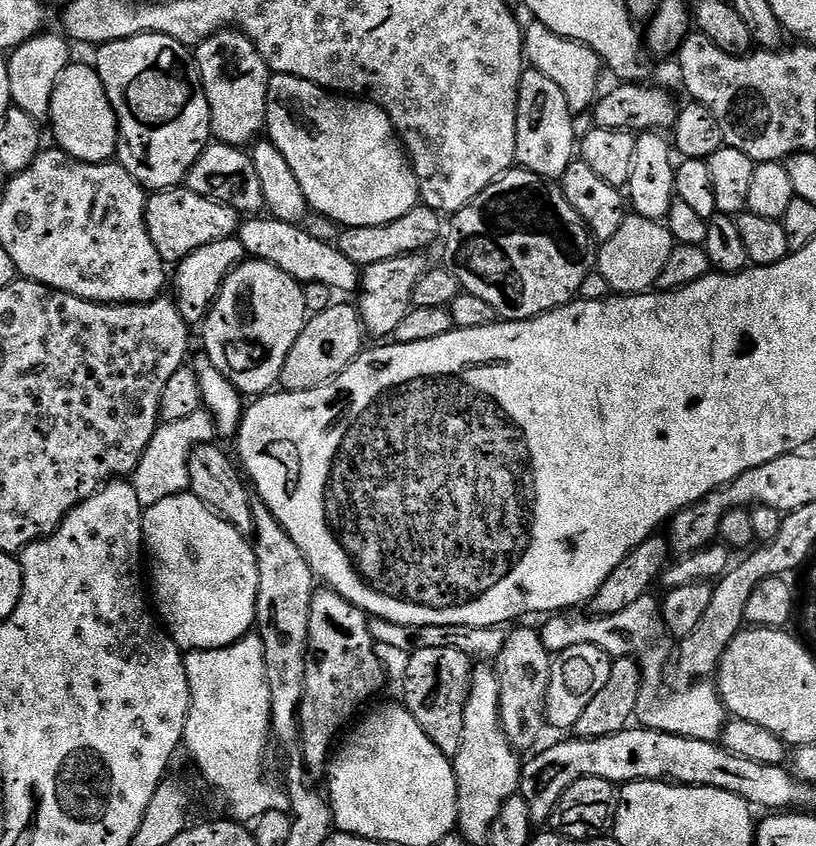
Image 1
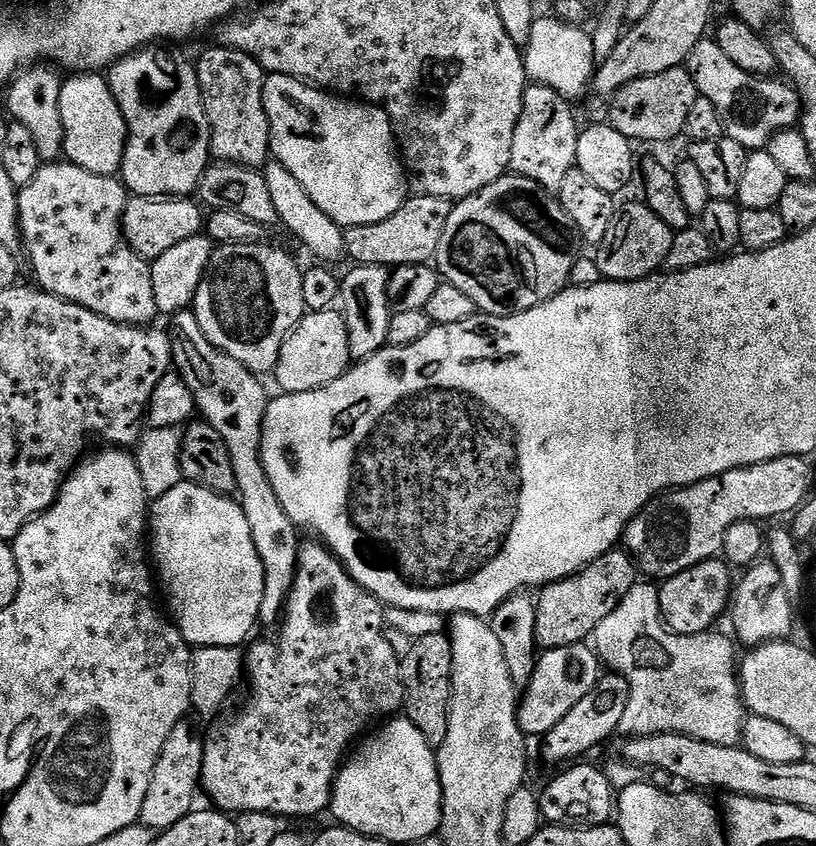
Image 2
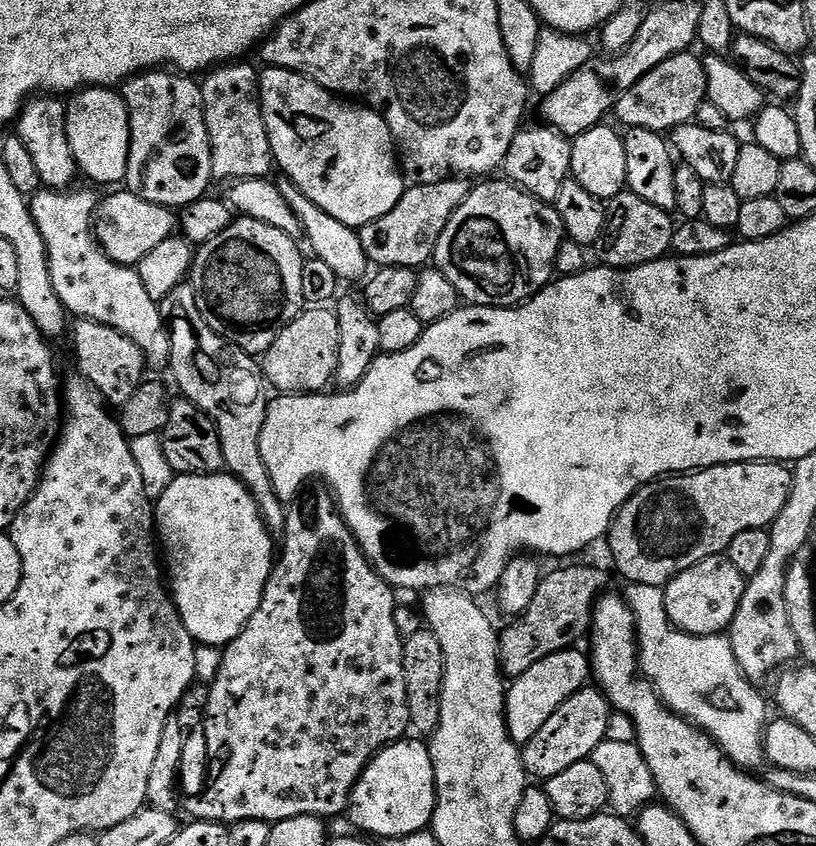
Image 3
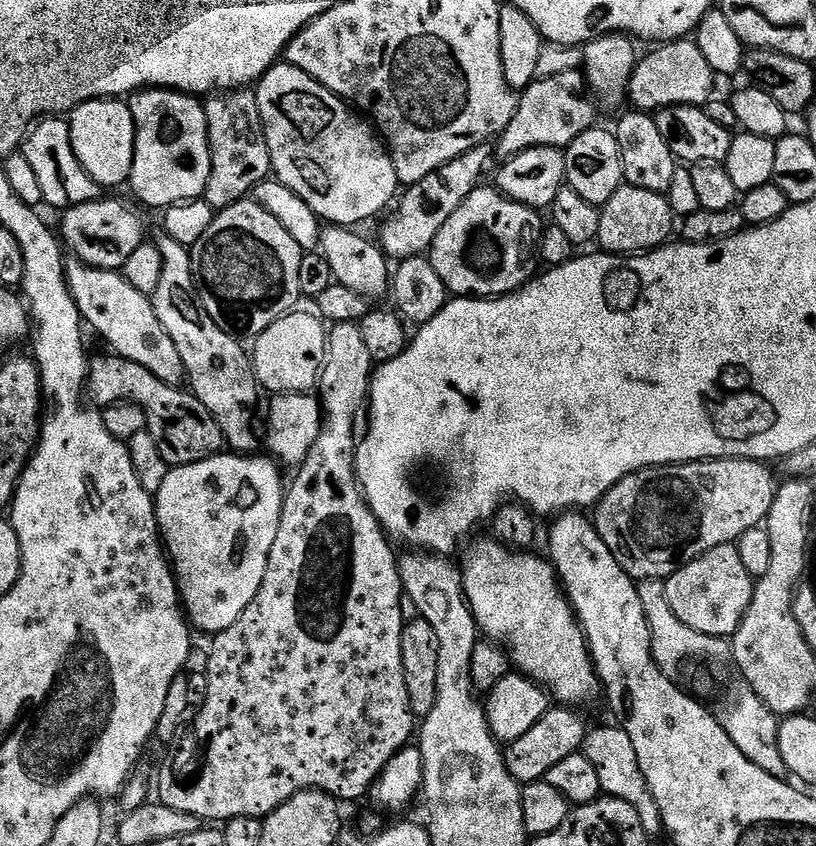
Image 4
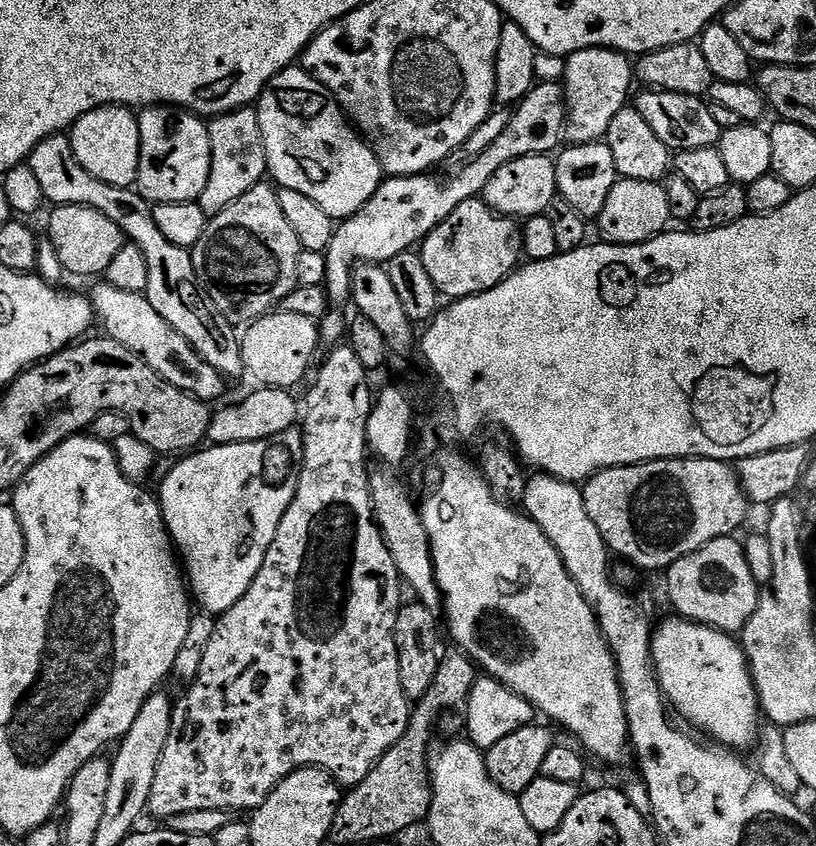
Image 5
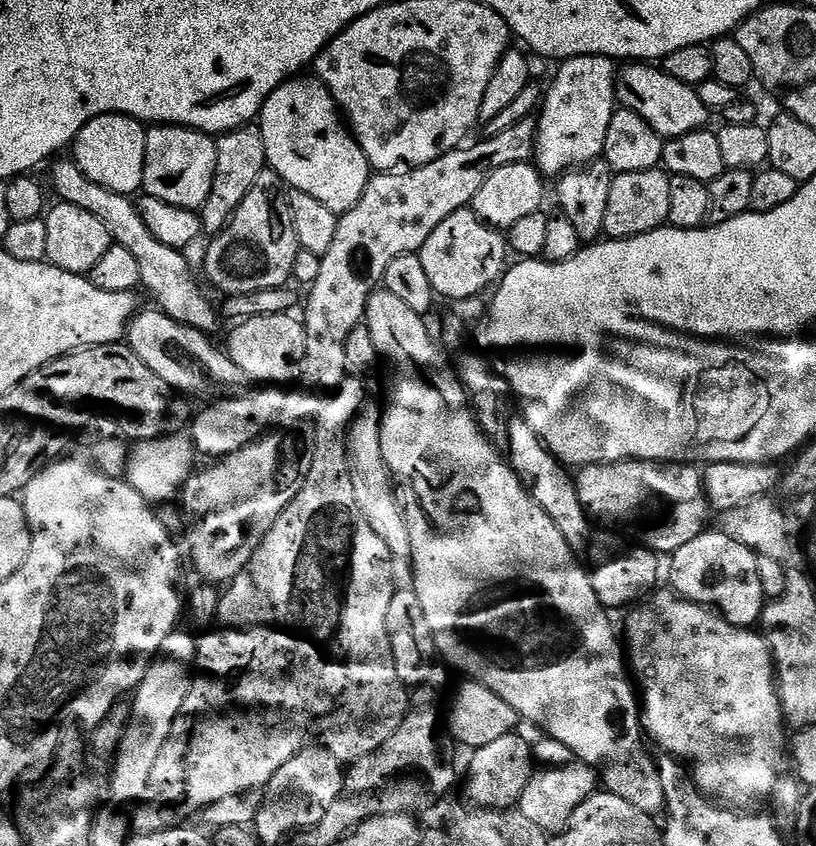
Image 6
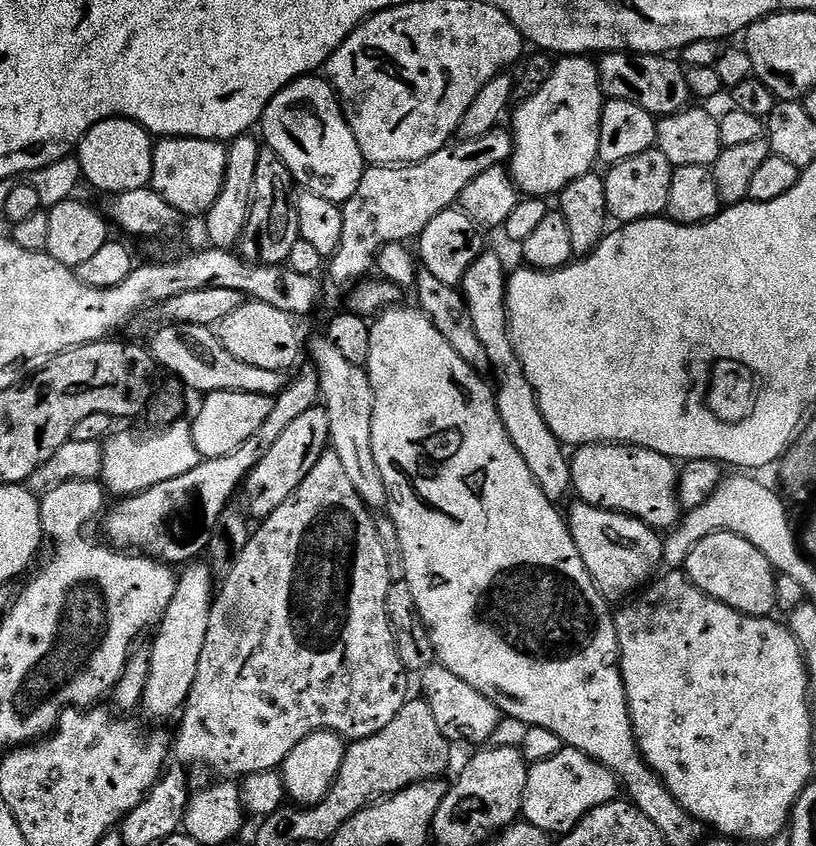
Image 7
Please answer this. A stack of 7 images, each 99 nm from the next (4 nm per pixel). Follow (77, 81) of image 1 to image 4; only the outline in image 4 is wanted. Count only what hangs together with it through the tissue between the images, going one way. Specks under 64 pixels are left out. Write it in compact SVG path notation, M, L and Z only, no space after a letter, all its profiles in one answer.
M123 99L87 100L72 109L68 125L70 142L74 146L74 154L78 154L78 162L82 162L86 174L90 174L90 178L98 182L101 189L108 190L129 183L136 131L131 107Z

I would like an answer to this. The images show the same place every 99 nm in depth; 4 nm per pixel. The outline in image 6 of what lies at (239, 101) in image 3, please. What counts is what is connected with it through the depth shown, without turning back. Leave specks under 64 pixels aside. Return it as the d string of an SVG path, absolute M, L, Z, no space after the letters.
M245 126L235 128L233 132L222 132L215 137L216 142L216 169L214 170L214 186L210 186L210 195L206 197L204 205L198 209L201 229L208 232L212 238L219 237L234 218L238 206L250 194L258 174L268 163L266 146L262 142L259 127Z

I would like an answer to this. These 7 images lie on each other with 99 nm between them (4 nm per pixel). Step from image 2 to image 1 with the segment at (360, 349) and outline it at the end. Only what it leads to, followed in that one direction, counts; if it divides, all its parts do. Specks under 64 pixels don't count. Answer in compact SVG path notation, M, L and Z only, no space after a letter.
M412 252L408 256L398 258L386 258L386 262L374 262L370 267L363 269L360 274L360 286L358 297L358 311L360 321L364 323L365 333L369 337L391 337L398 330L398 322L406 318L406 314L412 309L412 295L414 286L426 274L430 267L427 255Z

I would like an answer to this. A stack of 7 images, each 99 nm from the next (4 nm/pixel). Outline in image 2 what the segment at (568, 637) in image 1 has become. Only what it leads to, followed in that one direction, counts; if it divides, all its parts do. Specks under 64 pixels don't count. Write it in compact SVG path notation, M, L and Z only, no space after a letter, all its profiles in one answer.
M652 582L636 583L618 610L614 610L610 618L597 626L594 647L603 667L625 677L628 682L628 715L620 723L621 737L657 736L660 732L676 732L679 736L693 736L702 742L731 748L743 741L746 709L738 683L737 645L731 635L723 636L716 631L709 630L697 636L678 636L675 632L669 632L664 615L660 613L660 589Z

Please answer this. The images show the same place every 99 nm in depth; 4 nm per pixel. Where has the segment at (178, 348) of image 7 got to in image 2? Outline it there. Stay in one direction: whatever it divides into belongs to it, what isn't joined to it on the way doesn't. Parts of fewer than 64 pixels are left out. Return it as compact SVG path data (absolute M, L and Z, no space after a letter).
M67 162L41 163L38 174L34 174L34 182L30 182L24 188L19 189L18 214L20 215L20 234L23 247L28 248L28 260L32 263L32 272L36 275L35 283L43 291L49 292L63 300L74 302L86 310L94 310L94 314L102 314L119 324L131 324L133 326L148 326L157 319L158 313L154 302L154 286L152 285L152 265L141 258L132 247L128 245L128 239L124 236L124 211L130 199L130 193L124 186L123 179L116 176L103 176L102 174L90 174L90 170L82 170L76 164Z

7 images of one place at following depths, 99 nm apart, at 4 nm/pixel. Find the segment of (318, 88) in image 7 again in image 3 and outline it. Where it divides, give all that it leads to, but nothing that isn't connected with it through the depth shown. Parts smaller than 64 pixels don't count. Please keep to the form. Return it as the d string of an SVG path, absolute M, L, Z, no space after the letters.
M270 67L260 72L260 105L275 167L279 171L281 168L283 175L296 184L314 206L326 210L330 218L338 218L338 222L359 230L398 206L406 177L398 163L396 141L392 139L390 126L386 126L373 108L349 102L297 72Z

